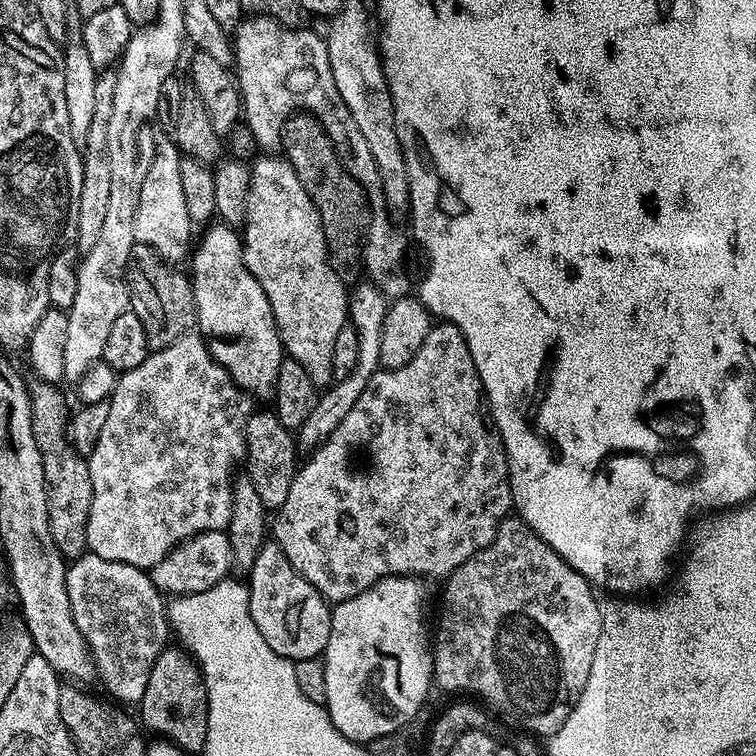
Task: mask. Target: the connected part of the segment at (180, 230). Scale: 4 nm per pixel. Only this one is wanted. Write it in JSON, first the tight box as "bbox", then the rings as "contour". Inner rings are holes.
{"bbox":[134,126,194,262],"contour":[[[163,126],[159,132],[153,132],[154,158],[147,161],[136,193],[134,238],[137,245],[150,246],[161,261],[177,262],[189,255],[190,244],[188,248],[188,236],[184,232],[193,231],[194,226],[186,214],[186,198],[182,195],[182,178],[178,174],[182,153],[172,137],[164,140],[168,132]],[[160,144],[164,144],[164,148],[160,148]],[[156,164],[160,164],[160,168],[156,168]]]}

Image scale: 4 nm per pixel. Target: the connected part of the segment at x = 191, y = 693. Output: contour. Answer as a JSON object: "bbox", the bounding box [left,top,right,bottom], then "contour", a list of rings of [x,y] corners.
{"bbox":[142,656,208,754],"contour":[[[172,656],[169,660],[161,659],[158,664],[159,671],[168,673],[161,680],[153,679],[146,686],[142,704],[143,707],[148,707],[144,716],[148,719],[149,726],[154,731],[160,732],[156,734],[169,742],[174,742],[185,754],[192,754],[192,752],[200,754],[203,753],[204,740],[208,736],[206,689],[201,683],[201,673],[194,667],[193,661],[188,660],[183,660],[180,656]]]}

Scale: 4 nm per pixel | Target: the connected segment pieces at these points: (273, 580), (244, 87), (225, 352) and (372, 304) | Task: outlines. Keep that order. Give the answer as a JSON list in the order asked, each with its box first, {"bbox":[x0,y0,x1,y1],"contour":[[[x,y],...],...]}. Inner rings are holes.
[{"bbox":[248,542,332,662],"contour":[[[274,542],[265,543],[252,564],[248,605],[252,624],[258,626],[258,634],[266,638],[266,646],[276,656],[284,656],[289,662],[323,657],[324,647],[332,639],[332,608],[317,588],[293,570],[286,554]]]},{"bbox":[234,15,350,150],"contour":[[[253,15],[245,19],[234,32],[234,76],[240,90],[242,116],[246,124],[248,120],[247,131],[251,139],[259,147],[261,144],[264,150],[272,150],[275,144],[277,147],[281,143],[284,121],[290,110],[303,110],[315,116],[328,130],[349,123],[350,117],[346,106],[340,101],[340,95],[334,86],[334,74],[330,70],[325,37],[321,33],[319,36],[316,32],[307,32],[304,26],[286,28],[268,16]]]},{"bbox":[190,222,286,397],"contour":[[[223,222],[213,223],[208,230],[209,232],[201,238],[200,245],[197,248],[195,245],[190,256],[190,261],[192,260],[190,283],[196,303],[196,323],[199,331],[205,337],[213,336],[216,339],[207,341],[208,350],[212,359],[228,372],[229,378],[237,388],[253,397],[255,397],[254,395],[264,396],[267,392],[269,395],[276,383],[280,363],[286,358],[284,346],[280,343],[280,329],[276,326],[276,319],[270,310],[270,302],[266,298],[262,286],[244,264],[244,245],[241,233],[235,227]]]},{"bbox":[294,282,389,454],"contour":[[[370,282],[363,283],[356,289],[353,287],[348,293],[348,324],[355,328],[358,334],[358,362],[349,376],[335,381],[325,391],[329,392],[325,396],[323,393],[317,399],[314,410],[310,410],[310,418],[306,418],[306,422],[302,422],[302,426],[295,429],[294,441],[301,453],[311,454],[323,444],[325,437],[334,431],[338,422],[342,422],[342,418],[346,418],[346,414],[354,410],[354,402],[362,398],[362,390],[366,390],[370,378],[380,368],[382,322],[388,313],[389,301]]]}]

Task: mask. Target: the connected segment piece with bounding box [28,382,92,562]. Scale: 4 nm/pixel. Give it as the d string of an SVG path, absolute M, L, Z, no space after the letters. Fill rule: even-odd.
M32 382L28 384L28 401L32 412L32 433L34 442L42 454L42 470L46 482L46 510L48 525L54 546L71 562L85 555L86 522L90 518L90 470L85 457L80 456L68 439L70 407L64 401L61 389L55 384Z

